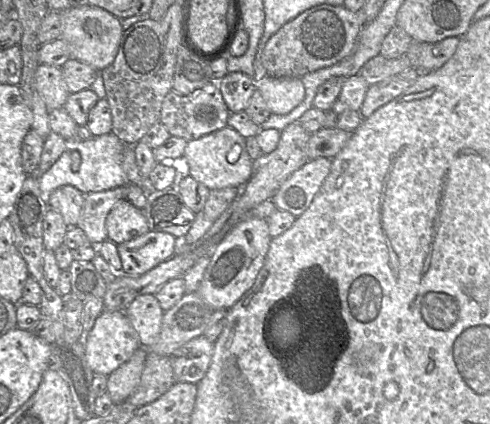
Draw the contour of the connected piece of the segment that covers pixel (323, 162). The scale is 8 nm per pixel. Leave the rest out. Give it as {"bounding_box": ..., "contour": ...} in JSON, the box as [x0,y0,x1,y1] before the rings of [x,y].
{"bounding_box":[271,158,332,218],"contour":[[[329,158],[309,160],[290,175],[271,199],[278,210],[291,213],[296,218],[312,203],[328,176],[332,165]]]}

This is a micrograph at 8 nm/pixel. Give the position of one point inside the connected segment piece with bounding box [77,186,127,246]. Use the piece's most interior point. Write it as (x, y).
(97, 205)

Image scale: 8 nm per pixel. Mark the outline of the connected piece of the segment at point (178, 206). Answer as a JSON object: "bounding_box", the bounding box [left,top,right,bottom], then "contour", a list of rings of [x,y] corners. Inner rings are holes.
{"bounding_box":[144,185,196,241],"contour":[[[177,185],[147,193],[144,215],[150,231],[169,233],[179,241],[183,241],[196,217],[185,205]]]}

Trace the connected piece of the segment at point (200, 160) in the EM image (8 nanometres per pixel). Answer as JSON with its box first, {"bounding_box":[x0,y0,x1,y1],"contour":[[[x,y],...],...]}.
{"bounding_box":[184,126,254,190],"contour":[[[227,126],[197,140],[189,141],[184,151],[189,175],[209,190],[238,188],[249,180],[254,162],[247,152],[245,139],[236,130]]]}

